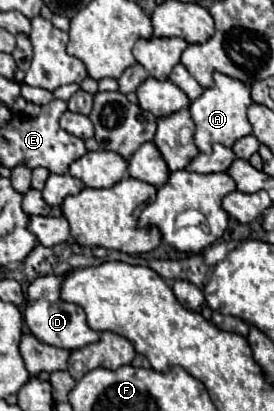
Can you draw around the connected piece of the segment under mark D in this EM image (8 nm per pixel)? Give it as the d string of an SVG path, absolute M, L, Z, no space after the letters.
M65 272L63 274L37 276L27 286L27 304L25 304L23 318L25 318L29 332L33 336L37 336L41 342L47 342L47 344L53 344L53 346L59 346L65 350L75 350L75 348L81 348L85 344L97 342L101 334L97 330L89 328L83 308L79 308L77 304L69 304L69 302L61 300L63 278L65 278Z

